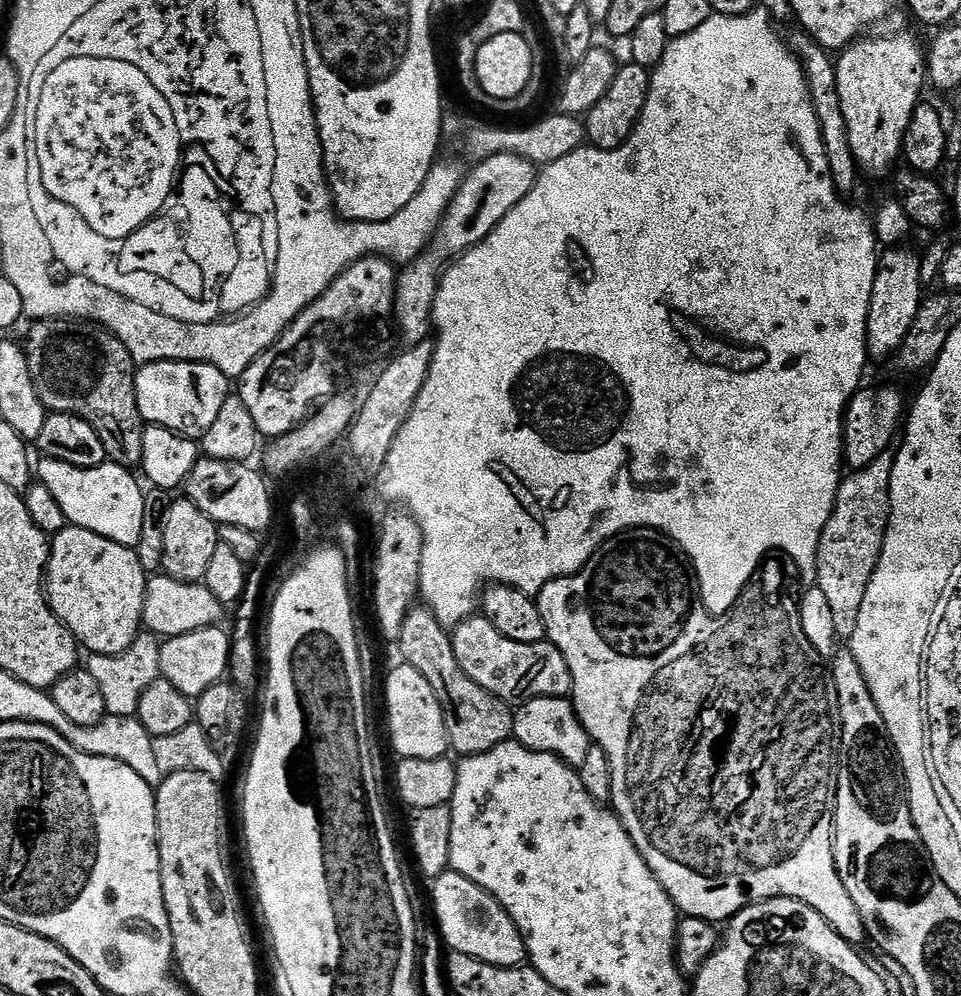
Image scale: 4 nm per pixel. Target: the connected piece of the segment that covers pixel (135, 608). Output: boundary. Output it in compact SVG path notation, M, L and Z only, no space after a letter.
M69 526L51 537L46 573L46 595L52 613L72 632L81 649L98 655L122 655L142 631L144 599L149 573L145 572L135 548L127 548L110 538L102 538L85 528Z

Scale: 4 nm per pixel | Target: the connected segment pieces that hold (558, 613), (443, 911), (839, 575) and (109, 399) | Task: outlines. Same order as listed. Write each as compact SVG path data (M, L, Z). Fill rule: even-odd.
M633 528L631 532L617 532L616 536L607 540L584 563L584 567L580 571L575 572L573 576L560 576L557 580L551 580L546 586L542 586L542 590L538 593L538 603L547 639L560 651L562 658L566 658L566 666L570 666L570 678L572 679L572 694L570 699L572 705L576 708L576 713L582 722L582 726L588 731L591 743L595 747L602 749L610 762L610 770L612 771L611 807L614 809L616 815L620 817L620 821L624 823L625 830L630 834L630 838L634 842L636 849L642 854L646 866L650 866L650 870L656 875L658 882L666 890L668 897L675 902L677 909L684 916L693 916L694 918L702 918L703 920L713 922L727 922L733 916L737 916L743 908L749 908L751 904L761 904L763 900L773 900L774 898L794 898L798 902L806 902L806 906L818 910L818 914L822 914L822 918L826 918L829 926L843 940L847 940L853 946L860 946L860 943L865 943L866 940L862 914L858 914L858 906L854 906L854 898L850 898L850 894L846 894L846 886L842 886L842 878L836 869L836 859L834 858L834 850L832 849L832 837L836 823L836 789L838 777L836 763L840 755L840 739L842 738L842 718L838 710L838 690L832 681L832 673L829 665L826 663L825 657L820 656L818 650L814 650L814 646L810 646L810 641L806 638L805 632L802 631L802 618L800 617L800 605L797 597L795 595L792 597L786 589L780 588L780 583L784 580L783 574L780 572L764 571L757 571L754 579L744 587L744 591L740 594L740 599L737 600L731 610L723 612L720 616L714 616L706 607L705 601L700 599L700 586L696 578L696 569L693 568L692 562L686 553L673 540L665 536L663 532L659 532L653 528Z
M451 870L435 877L431 884L432 908L436 911L439 935L452 952L461 952L499 968L518 968L525 963L524 939L518 926L485 888Z
M895 449L883 451L868 467L855 469L841 481L835 508L823 528L816 555L816 586L829 600L837 637L850 640L870 578L877 568L888 529L889 482L896 461Z
M61 318L37 320L31 325L24 352L30 362L34 390L49 413L65 412L81 416L102 438L108 460L136 470L142 462L142 434L146 422L138 410L136 397L137 361L113 332L91 320Z

